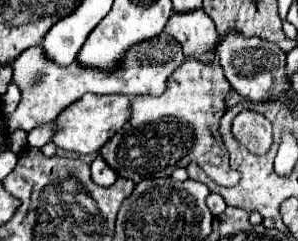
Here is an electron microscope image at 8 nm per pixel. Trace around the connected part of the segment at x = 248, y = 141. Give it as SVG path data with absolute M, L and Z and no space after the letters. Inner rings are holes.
M237 114L231 131L233 136L253 154L265 154L273 144L271 122L261 114Z

